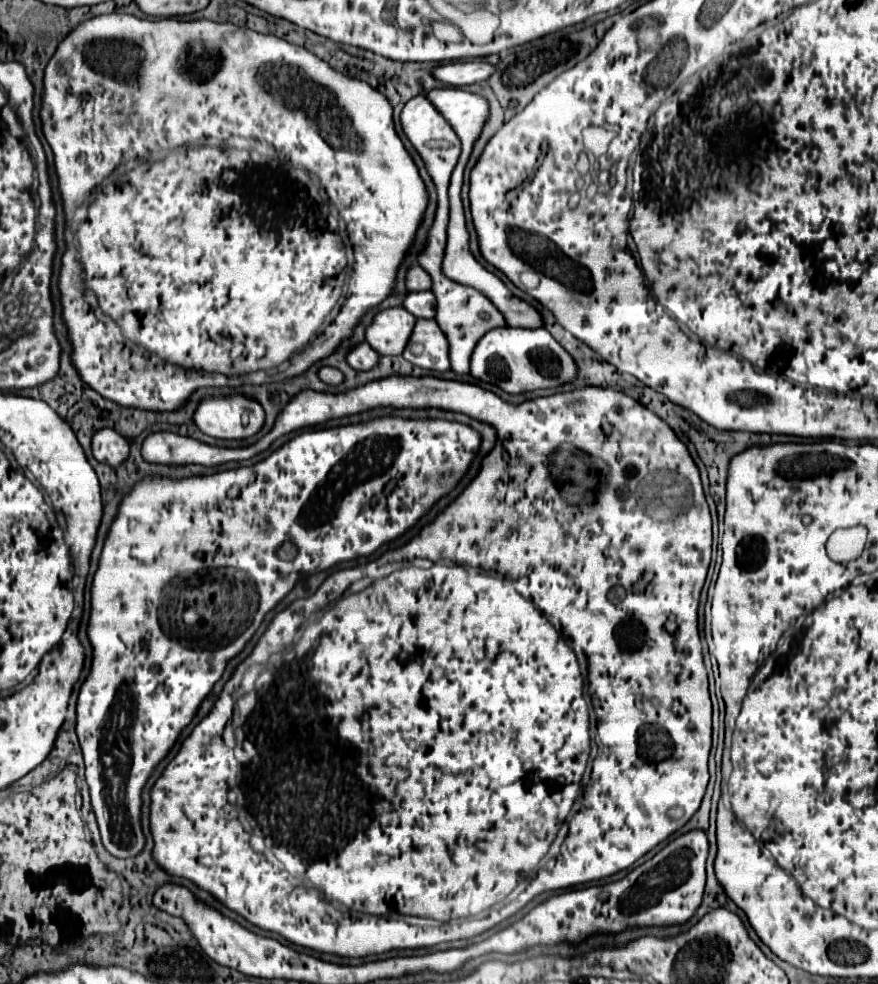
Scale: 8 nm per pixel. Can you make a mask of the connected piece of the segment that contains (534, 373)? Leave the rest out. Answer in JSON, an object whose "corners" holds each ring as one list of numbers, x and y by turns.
{"corners":[[492,328,482,336,470,356,470,374,484,382,496,384,506,392,530,392,538,388,556,388,576,378,572,356,544,328]]}

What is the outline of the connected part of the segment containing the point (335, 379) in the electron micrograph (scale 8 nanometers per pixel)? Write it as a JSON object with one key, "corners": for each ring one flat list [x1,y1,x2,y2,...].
{"corners":[[322,366,320,370,318,370,318,378,322,380,322,382,326,382,326,384,340,384,342,380,344,380,344,376,342,376,342,372,340,370,336,370,336,368,330,368,330,366]]}

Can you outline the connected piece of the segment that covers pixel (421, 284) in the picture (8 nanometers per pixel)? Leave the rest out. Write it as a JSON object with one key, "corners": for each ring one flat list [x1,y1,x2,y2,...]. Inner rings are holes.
{"corners":[[410,266,406,272,406,288,408,290,430,290,430,276,420,266]]}

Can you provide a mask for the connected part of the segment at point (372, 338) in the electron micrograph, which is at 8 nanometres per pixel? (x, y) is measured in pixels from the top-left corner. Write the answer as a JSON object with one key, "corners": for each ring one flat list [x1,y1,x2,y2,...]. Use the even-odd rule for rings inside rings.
{"corners":[[402,306,386,308,372,318,372,324,366,328,364,336,378,354,396,356,402,354,406,340,410,338,410,332,414,328,414,322,416,318]]}

